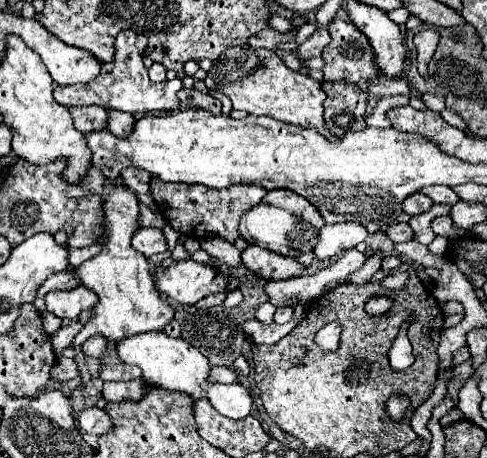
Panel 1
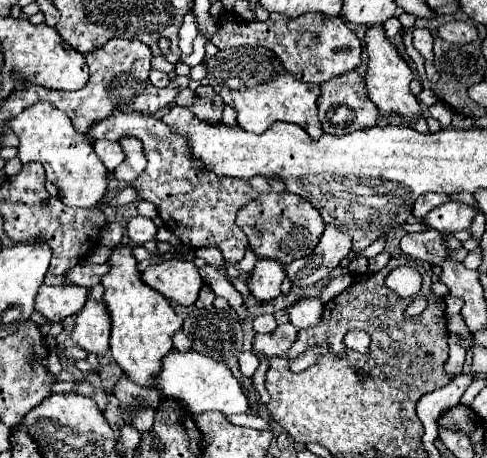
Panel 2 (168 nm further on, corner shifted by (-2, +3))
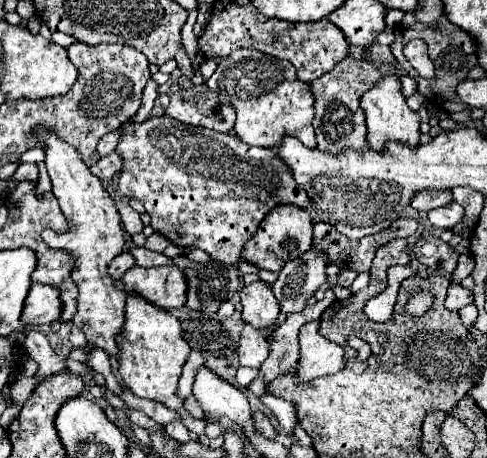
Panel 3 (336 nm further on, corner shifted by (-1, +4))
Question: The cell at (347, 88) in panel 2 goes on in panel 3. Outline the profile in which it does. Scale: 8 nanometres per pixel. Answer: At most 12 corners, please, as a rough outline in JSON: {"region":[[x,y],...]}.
{"region":[[348,56],[310,84],[320,150],[368,146],[360,98],[382,74]]}

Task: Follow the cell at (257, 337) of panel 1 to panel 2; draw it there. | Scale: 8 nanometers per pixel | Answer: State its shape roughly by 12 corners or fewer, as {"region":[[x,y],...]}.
{"region":[[290,323],[255,335],[253,353],[287,357],[298,329]]}

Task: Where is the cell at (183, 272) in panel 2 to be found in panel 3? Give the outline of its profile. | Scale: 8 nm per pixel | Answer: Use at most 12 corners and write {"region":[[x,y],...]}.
{"region":[[132,266],[126,290],[164,310],[186,304],[178,266]]}

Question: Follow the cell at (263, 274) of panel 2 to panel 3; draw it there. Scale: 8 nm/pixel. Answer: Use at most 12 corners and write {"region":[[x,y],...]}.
{"region":[[256,280],[240,290],[244,322],[272,324],[280,306],[272,286]]}

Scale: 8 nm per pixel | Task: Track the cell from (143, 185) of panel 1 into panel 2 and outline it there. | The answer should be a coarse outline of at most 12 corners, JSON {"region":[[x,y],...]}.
{"region":[[123,137],[125,159],[113,177],[131,183],[147,165],[143,145]]}

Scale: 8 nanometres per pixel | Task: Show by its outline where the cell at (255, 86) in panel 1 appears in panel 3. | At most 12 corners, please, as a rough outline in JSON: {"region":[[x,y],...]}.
{"region":[[238,48],[206,82],[236,134],[314,148],[314,94],[288,60]]}

